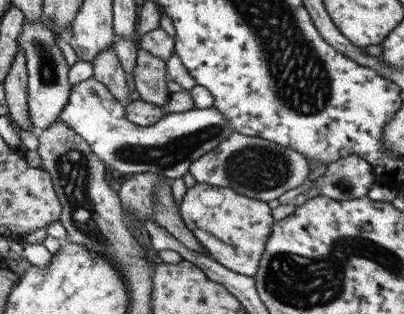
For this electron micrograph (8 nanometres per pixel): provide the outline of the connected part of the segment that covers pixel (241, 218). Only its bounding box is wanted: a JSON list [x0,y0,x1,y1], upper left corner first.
[178,183,274,278]

